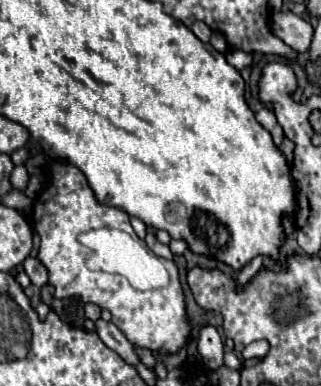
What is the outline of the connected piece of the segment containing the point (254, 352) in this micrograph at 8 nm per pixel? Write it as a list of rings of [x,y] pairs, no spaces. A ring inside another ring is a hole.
[[[260,340],[260,342],[252,342],[242,350],[242,358],[250,360],[250,358],[262,358],[268,352],[268,342]]]

